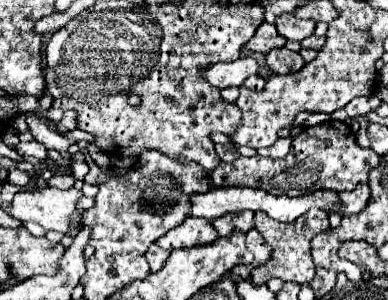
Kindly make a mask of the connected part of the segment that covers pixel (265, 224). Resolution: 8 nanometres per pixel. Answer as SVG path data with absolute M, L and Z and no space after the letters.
M311 208L305 216L297 218L295 222L291 224L283 224L283 222L275 222L273 218L267 218L267 214L261 214L257 212L255 214L255 228L263 234L265 242L273 246L273 254L271 258L267 260L265 266L257 266L253 272L251 272L251 282L253 284L265 284L269 278L281 278L285 282L297 282L297 284L305 284L305 282L311 282L313 276L315 276L315 266L313 266L313 260L311 260L311 240L329 230L329 220L327 220L327 212L323 210L317 210L317 208Z

